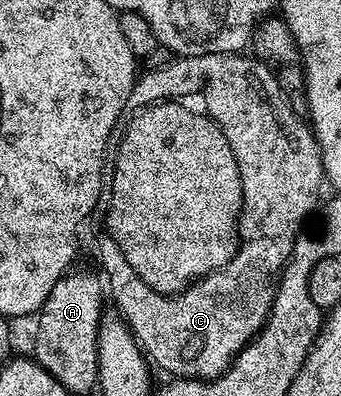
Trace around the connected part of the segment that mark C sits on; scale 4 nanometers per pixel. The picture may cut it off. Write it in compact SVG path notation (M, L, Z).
M213 53L199 57L178 57L170 64L143 72L135 80L134 89L128 95L127 110L137 111L148 105L156 105L167 99L190 99L193 93L206 89L205 112L215 121L232 147L232 155L240 171L242 184L242 214L238 216L240 244L234 257L223 269L217 269L200 281L195 281L180 293L167 295L158 293L124 259L124 251L105 231L85 238L84 249L94 253L96 260L106 272L104 285L108 297L118 304L117 312L130 326L130 332L138 340L142 352L155 366L159 365L174 379L213 379L222 376L246 345L258 336L270 317L270 309L278 295L282 272L290 262L300 227L307 224L306 216L318 205L318 192L324 189L322 156L318 142L314 140L311 126L301 116L293 113L292 107L280 91L275 70L250 55L236 53Z

